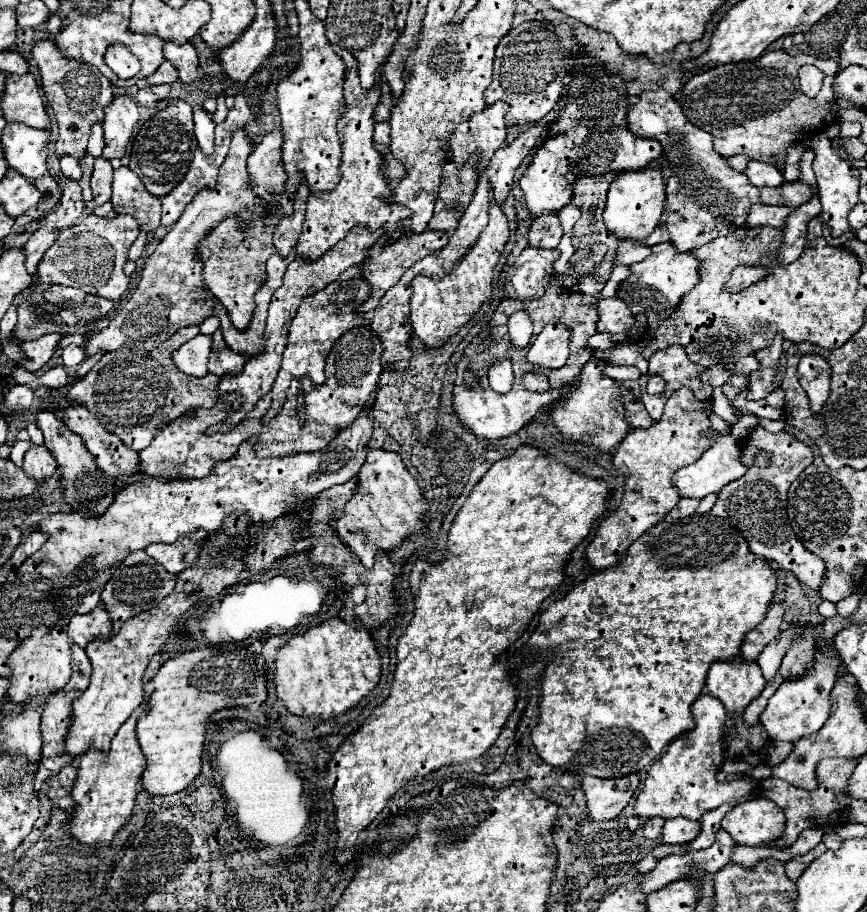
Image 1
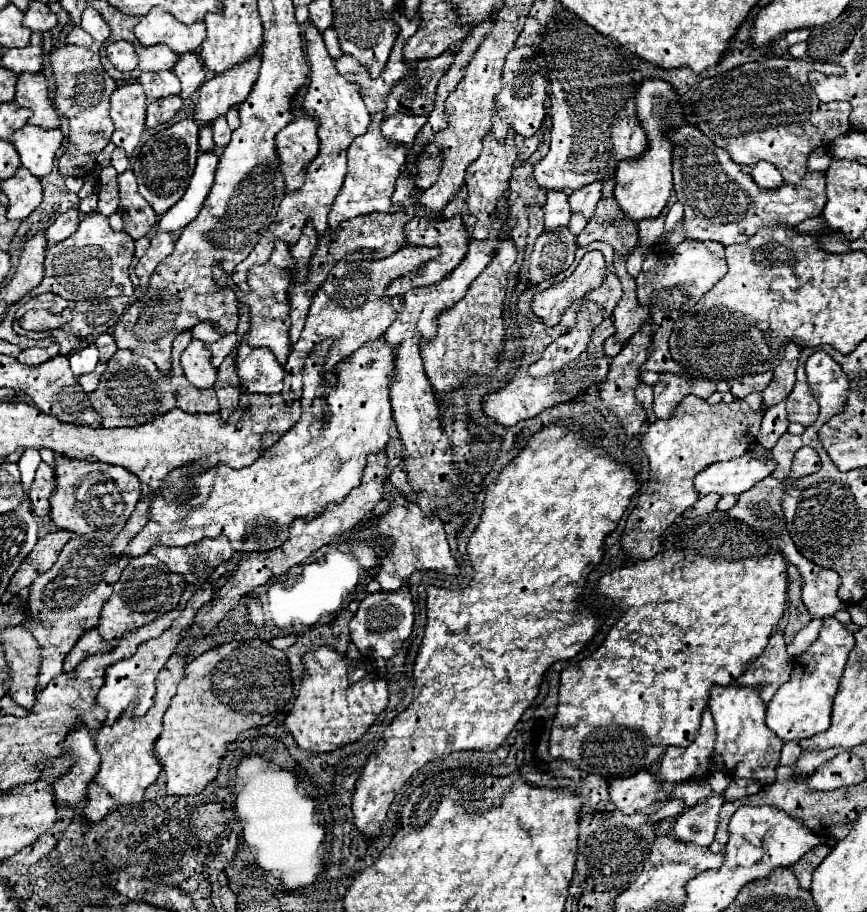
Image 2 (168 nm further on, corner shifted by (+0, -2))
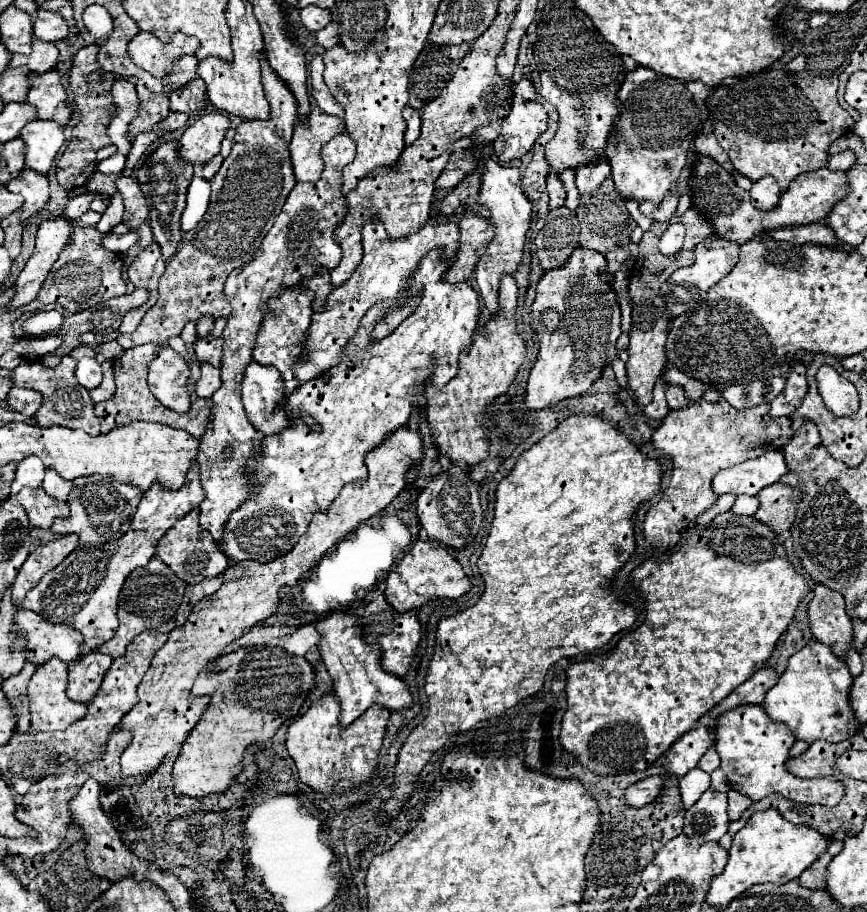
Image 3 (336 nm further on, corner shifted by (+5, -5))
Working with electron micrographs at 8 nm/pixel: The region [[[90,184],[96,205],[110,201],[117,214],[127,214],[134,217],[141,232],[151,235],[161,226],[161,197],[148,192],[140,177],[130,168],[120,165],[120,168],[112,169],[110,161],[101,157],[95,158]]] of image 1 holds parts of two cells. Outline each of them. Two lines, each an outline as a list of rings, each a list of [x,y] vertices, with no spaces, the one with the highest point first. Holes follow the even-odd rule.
[[[101,157],[95,158],[90,184],[96,205],[102,205],[111,200],[113,169],[110,161]]]
[[[126,166],[113,169],[109,201],[117,214],[134,217],[141,232],[151,235],[161,226],[161,197],[148,192],[140,177]]]

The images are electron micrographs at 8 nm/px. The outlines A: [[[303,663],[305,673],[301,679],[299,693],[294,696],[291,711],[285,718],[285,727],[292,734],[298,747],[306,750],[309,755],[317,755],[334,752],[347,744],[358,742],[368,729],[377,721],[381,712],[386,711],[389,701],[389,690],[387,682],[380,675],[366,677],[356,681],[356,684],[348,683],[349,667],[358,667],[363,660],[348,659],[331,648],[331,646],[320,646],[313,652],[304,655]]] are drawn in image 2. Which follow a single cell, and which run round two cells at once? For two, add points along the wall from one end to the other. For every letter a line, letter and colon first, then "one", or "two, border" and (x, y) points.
A: one

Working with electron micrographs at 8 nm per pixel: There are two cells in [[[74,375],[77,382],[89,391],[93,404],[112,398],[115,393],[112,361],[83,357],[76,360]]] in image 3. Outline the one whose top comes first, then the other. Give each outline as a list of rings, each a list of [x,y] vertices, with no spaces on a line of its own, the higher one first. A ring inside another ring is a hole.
[[[83,357],[76,360],[74,375],[77,382],[87,390],[97,387],[102,380],[102,370],[99,357]]]
[[[101,359],[100,366],[102,370],[101,383],[99,383],[97,387],[93,387],[93,389],[88,390],[93,404],[97,404],[99,402],[105,401],[108,398],[112,398],[112,395],[116,390],[113,362]]]

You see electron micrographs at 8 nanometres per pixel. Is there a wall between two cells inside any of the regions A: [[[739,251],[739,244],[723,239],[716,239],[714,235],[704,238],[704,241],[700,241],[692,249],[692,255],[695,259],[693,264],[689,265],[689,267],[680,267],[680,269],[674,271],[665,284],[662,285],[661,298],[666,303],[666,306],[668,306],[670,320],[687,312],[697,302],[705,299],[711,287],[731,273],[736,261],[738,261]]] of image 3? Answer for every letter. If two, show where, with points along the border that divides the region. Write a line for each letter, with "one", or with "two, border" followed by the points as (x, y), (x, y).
A: one

